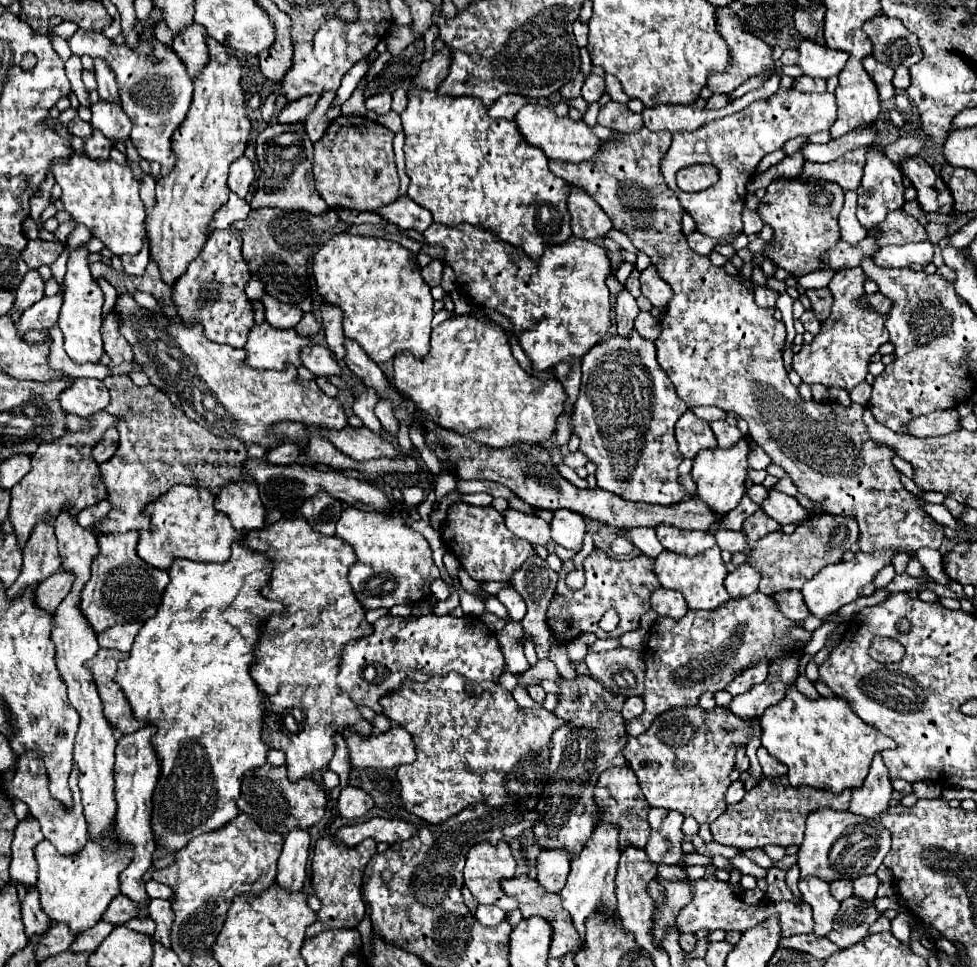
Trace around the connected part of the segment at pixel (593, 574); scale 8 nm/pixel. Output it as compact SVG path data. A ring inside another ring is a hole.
M593 550L583 560L583 568L587 576L587 592L571 592L571 588L565 584L567 574L559 572L557 590L547 608L547 624L557 642L571 642L581 632L593 632L597 638L617 638L629 630L639 628L639 618L649 610L649 598L659 588L659 582L653 574L653 558L635 556L629 560L613 560L605 556L605 552ZM607 608L615 608L619 614L619 624L613 632L603 632L597 626Z

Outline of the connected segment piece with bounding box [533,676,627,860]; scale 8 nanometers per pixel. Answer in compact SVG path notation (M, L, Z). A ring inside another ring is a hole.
M577 676L575 680L561 678L561 682L557 684L561 692L557 694L559 706L555 708L555 716L561 716L565 724L557 728L551 738L551 772L535 808L539 810L539 822L535 822L533 826L533 834L535 842L541 848L563 848L569 860L573 860L593 834L593 818L597 814L593 788L597 784L597 778L611 766L627 764L627 758L621 752L627 742L625 720L621 716L621 704L625 698L611 694L591 676Z

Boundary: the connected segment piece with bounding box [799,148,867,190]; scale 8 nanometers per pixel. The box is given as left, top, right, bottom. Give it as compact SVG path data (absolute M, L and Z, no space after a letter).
M857 148L833 162L823 162L823 164L805 162L805 168L799 178L811 178L811 176L823 178L823 180L837 182L843 190L857 190L861 176L863 176L865 152L867 148Z

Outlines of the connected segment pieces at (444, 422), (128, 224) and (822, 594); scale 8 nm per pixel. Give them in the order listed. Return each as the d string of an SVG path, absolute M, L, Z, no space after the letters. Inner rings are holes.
M473 314L451 318L431 332L431 350L423 360L415 360L409 354L397 354L393 360L393 386L407 396L415 406L427 414L437 426L455 430L461 436L469 436L491 448L513 446L519 442L543 444L555 432L555 420L563 412L565 392L563 386L553 380L541 380L529 376L511 354L509 340L499 326L479 322Z
M83 152L73 154L67 164L55 164L51 166L51 172L61 186L61 202L63 208L73 216L75 222L85 224L95 238L99 238L115 256L123 254L137 254L143 248L145 238L145 206L139 198L139 182L135 180L131 168L127 164L117 164L113 160L91 160Z
M879 550L879 552L873 552L873 554L857 552L855 560L825 566L825 568L823 568L819 574L815 574L815 578L811 578L811 580L803 586L803 590L801 590L803 600L805 600L807 608L809 608L809 612L811 612L813 616L817 616L817 618L827 618L827 616L831 616L833 612L837 612L841 606L853 602L853 600L861 594L863 586L869 584L869 582L875 578L875 574L877 574L883 566L891 564L891 556L897 554L897 552L901 552L901 550L887 550L887 552L881 552L881 550Z

